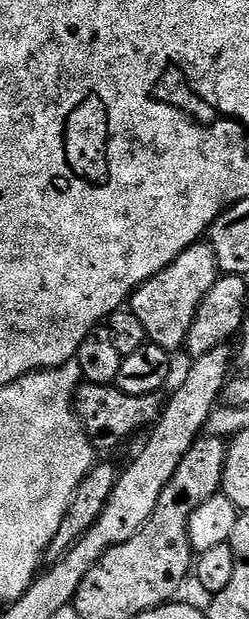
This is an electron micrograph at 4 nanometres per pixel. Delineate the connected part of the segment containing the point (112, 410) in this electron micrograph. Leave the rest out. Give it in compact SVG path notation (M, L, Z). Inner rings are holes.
M85 382L78 386L75 395L77 419L83 424L94 451L113 450L120 442L128 440L132 434L148 431L161 417L163 398L160 393L131 396L118 390L116 385L100 386Z

